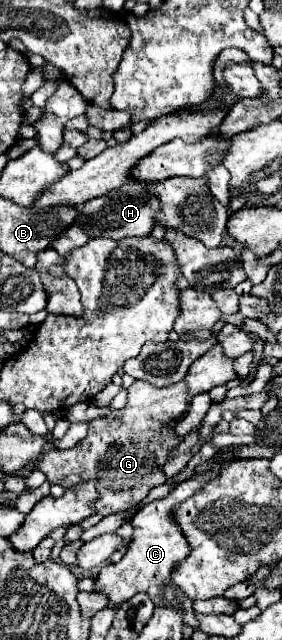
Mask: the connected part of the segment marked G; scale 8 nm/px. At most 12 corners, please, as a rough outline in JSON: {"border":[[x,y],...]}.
{"border":[[216,343],[186,379],[128,387],[124,409],[36,469],[64,489],[96,479],[100,515],[166,483],[166,429],[198,393],[236,379]]}

